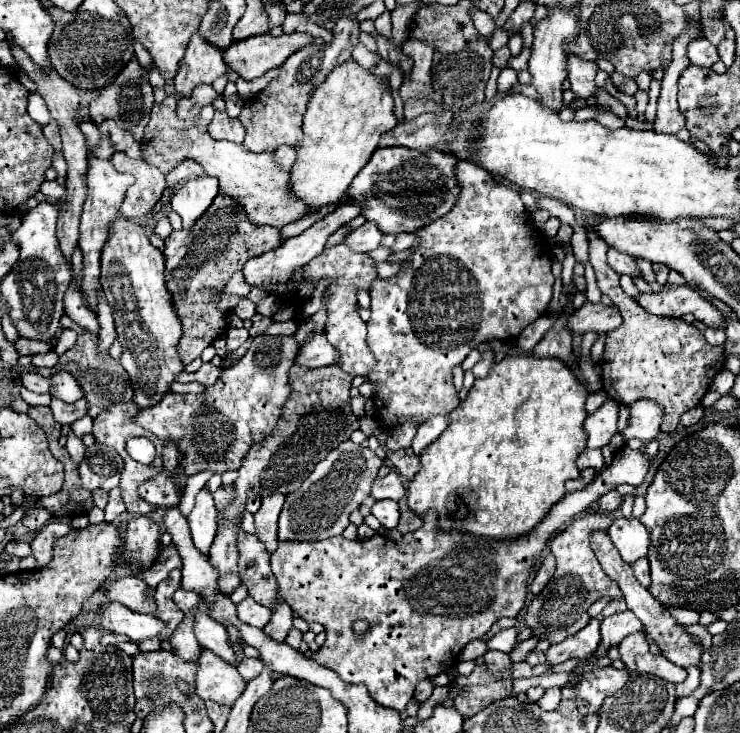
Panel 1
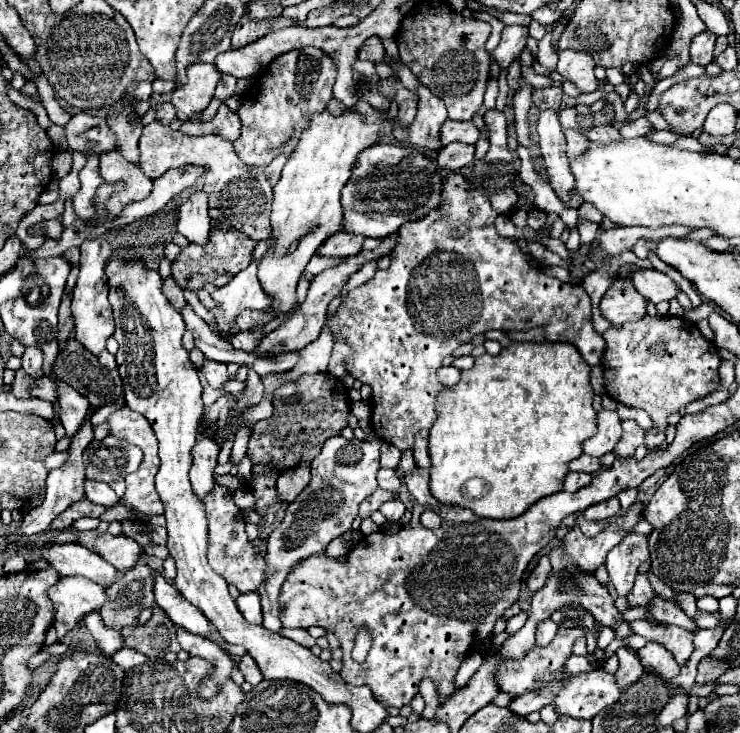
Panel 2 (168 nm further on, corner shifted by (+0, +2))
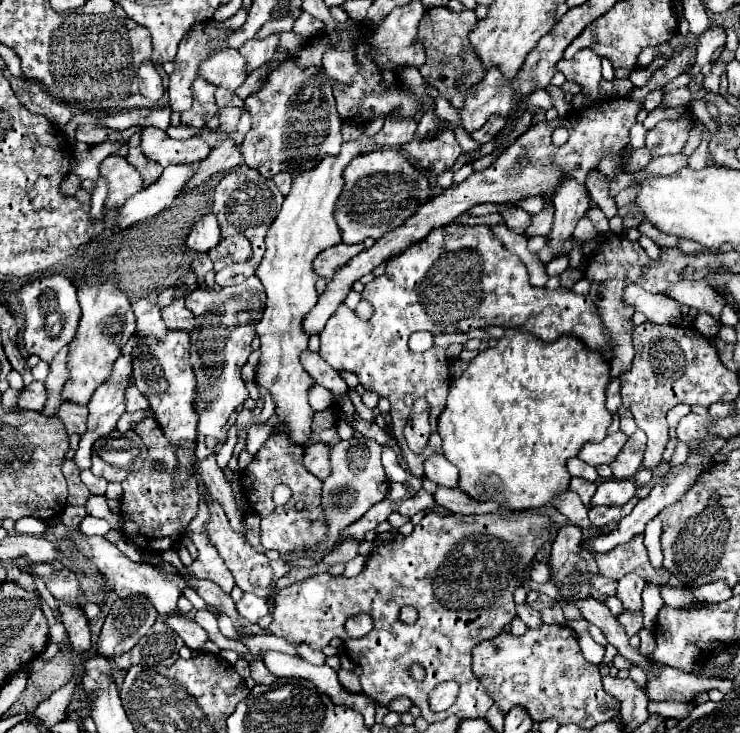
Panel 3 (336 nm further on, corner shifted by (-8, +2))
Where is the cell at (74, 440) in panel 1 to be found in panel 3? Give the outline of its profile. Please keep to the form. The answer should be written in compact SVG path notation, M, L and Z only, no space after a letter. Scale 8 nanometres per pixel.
M52 275L32 281L18 291L20 303L24 307L24 343L26 351L38 355L42 361L52 361L54 355L68 345L76 337L76 329L80 323L80 305L76 299L76 287L64 275Z

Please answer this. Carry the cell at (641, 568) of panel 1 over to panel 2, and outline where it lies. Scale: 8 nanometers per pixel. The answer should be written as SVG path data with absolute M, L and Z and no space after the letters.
M638 573L636 575L636 581L634 581L634 589L628 593L628 605L634 607L634 605L648 605L654 597L654 589L648 581L648 573Z

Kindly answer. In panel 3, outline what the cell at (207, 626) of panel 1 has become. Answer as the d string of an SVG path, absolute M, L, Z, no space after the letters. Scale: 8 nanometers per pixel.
M72 531L70 539L74 541L76 549L86 557L90 559L98 571L108 577L110 581L114 581L116 585L116 595L120 599L128 599L128 597L144 597L148 599L154 609L160 613L160 615L172 615L176 611L176 603L178 603L178 597L180 597L180 591L184 591L188 587L188 581L182 579L180 575L168 575L164 571L160 571L158 567L150 565L150 563L132 563L126 555L122 555L116 545L112 545L110 541L106 541L104 537L88 537L84 535L82 531Z

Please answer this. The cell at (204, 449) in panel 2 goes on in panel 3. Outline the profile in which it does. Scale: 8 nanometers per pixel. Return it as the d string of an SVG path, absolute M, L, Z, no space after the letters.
M248 277L248 281L232 287L222 287L218 293L210 289L196 289L184 297L186 307L194 315L194 329L190 331L190 363L196 373L196 413L198 413L198 433L216 437L220 443L226 441L226 421L232 411L248 399L248 389L240 379L240 369L248 361L250 345L256 335L256 323L260 321L266 305L266 293L256 277Z

